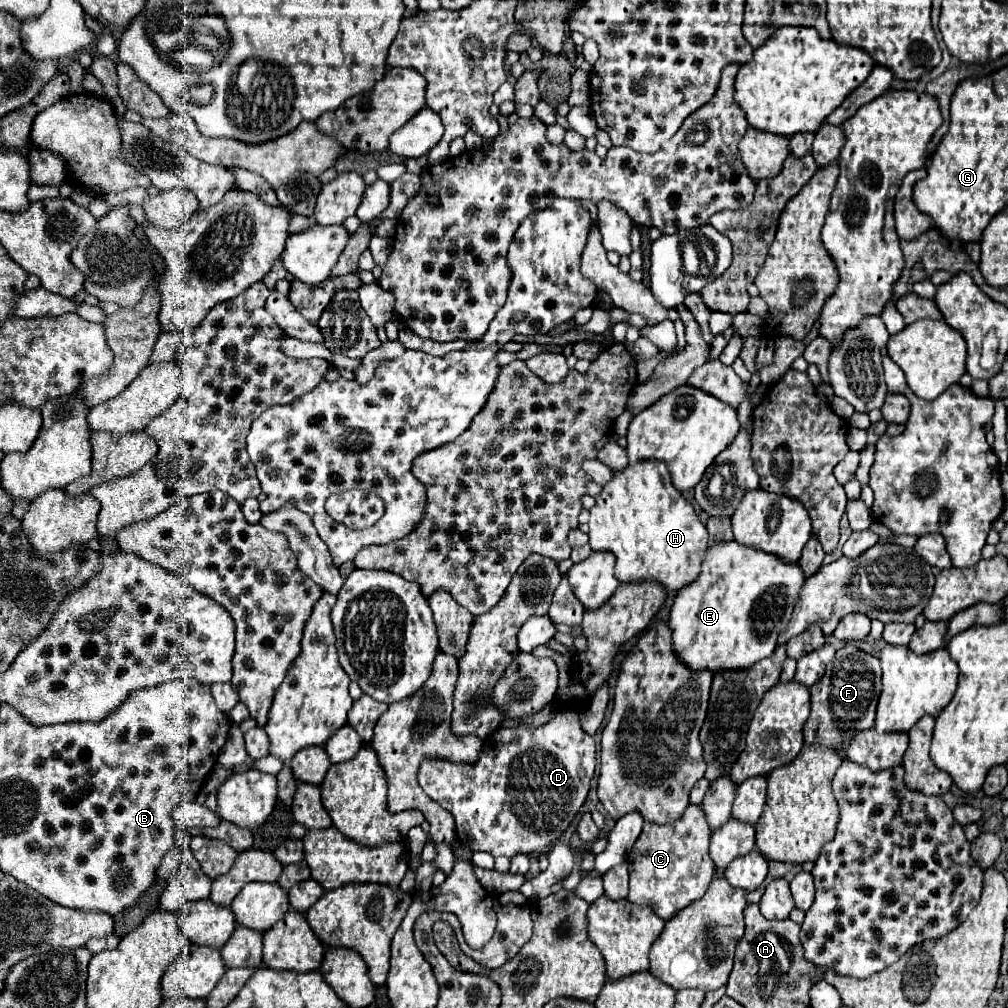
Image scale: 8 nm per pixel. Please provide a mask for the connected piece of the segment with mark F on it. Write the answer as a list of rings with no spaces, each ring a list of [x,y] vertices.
[[[847,642],[835,652],[835,658],[825,668],[825,676],[809,688],[811,714],[803,726],[807,744],[819,744],[843,754],[849,738],[861,730],[869,730],[875,720],[875,708],[881,694],[881,666],[871,654],[865,654]]]

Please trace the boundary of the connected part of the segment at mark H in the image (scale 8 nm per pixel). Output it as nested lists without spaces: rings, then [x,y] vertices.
[[[643,460],[627,466],[623,472],[615,472],[613,480],[603,486],[603,492],[595,498],[589,520],[589,546],[593,552],[615,554],[615,576],[619,582],[657,582],[667,594],[677,594],[689,582],[701,574],[703,552],[707,550],[707,530],[695,514],[693,506],[673,488],[669,470],[659,460]]]

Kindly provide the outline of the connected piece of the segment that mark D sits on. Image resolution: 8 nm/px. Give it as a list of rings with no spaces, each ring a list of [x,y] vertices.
[[[561,710],[543,726],[519,724],[511,728],[499,728],[489,736],[489,740],[485,740],[485,748],[477,764],[425,760],[419,768],[419,784],[431,800],[453,814],[461,844],[465,842],[473,852],[489,852],[495,858],[513,858],[517,854],[543,852],[543,848],[547,848],[567,830],[587,798],[593,772],[595,740],[581,730],[577,710]]]

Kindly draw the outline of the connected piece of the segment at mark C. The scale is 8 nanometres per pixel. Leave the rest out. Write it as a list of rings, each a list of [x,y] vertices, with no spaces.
[[[689,806],[685,816],[673,824],[643,824],[643,832],[627,856],[629,864],[629,896],[639,906],[649,906],[659,918],[669,920],[685,906],[699,900],[715,876],[709,858],[711,830],[701,806]]]

